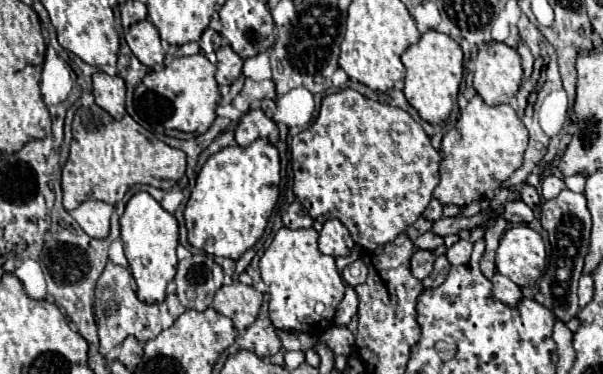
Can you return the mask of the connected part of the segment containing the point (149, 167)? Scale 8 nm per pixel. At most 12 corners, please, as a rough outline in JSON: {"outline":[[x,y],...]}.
{"outline":[[76,111],[64,209],[168,191],[186,155],[130,115]]}

